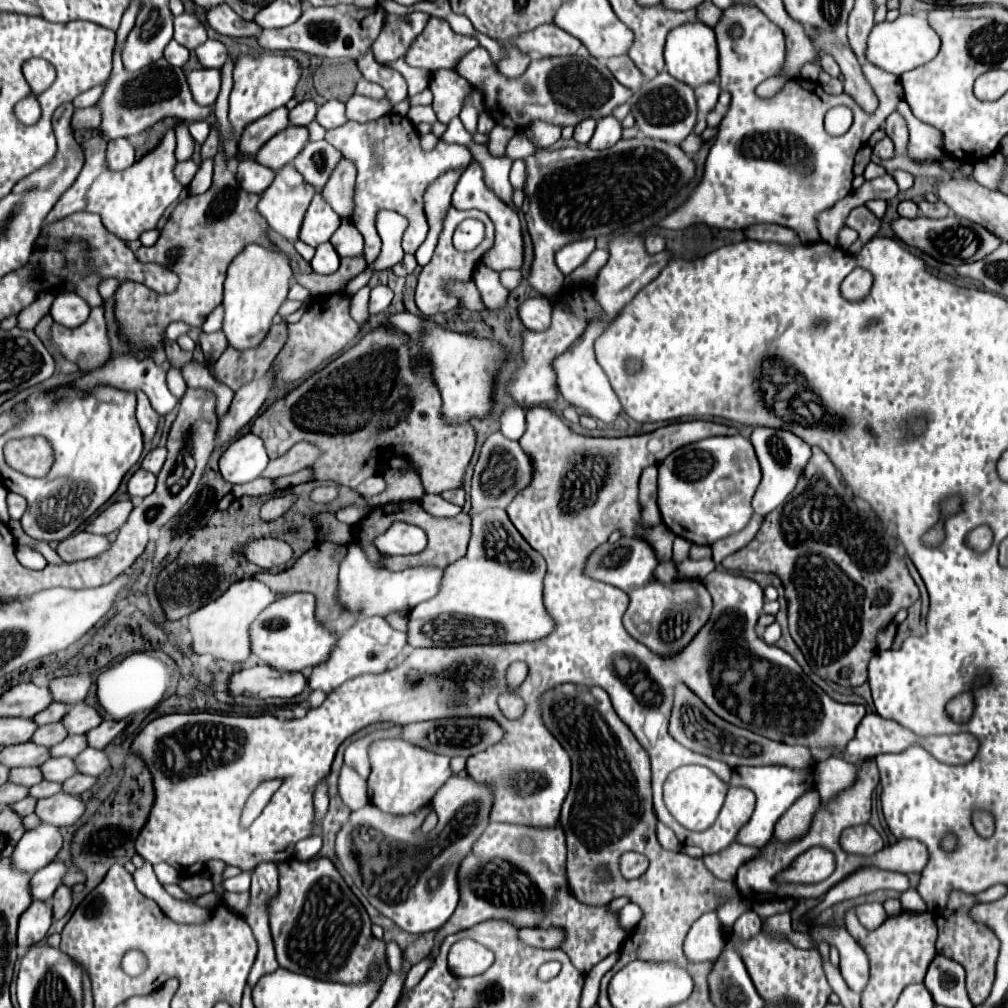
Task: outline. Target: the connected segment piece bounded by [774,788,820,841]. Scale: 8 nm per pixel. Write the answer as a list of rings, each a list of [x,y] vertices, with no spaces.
[[[814,788],[802,795],[802,803],[794,803],[788,813],[780,817],[776,823],[774,837],[780,841],[792,841],[802,837],[808,831],[808,821],[812,821],[812,815],[816,813],[820,805],[820,795]]]

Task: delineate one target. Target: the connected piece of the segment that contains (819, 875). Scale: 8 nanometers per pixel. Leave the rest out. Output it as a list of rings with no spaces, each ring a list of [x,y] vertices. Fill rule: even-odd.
[[[810,847],[800,857],[794,859],[786,871],[782,871],[776,879],[782,883],[818,883],[832,875],[836,867],[834,853],[824,847]]]

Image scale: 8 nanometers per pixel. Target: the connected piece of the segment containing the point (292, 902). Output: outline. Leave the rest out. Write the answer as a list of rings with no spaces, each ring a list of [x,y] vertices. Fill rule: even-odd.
[[[328,857],[278,863],[280,893],[270,903],[270,929],[280,967],[336,983],[366,983],[370,969],[386,961],[386,943],[370,931],[370,919]]]

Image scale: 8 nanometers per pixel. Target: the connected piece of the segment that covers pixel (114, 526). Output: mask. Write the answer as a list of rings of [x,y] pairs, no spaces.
[[[118,501],[112,503],[110,507],[106,507],[94,521],[90,521],[86,525],[88,533],[96,533],[96,535],[108,535],[120,529],[120,525],[128,519],[132,511],[132,501]]]

